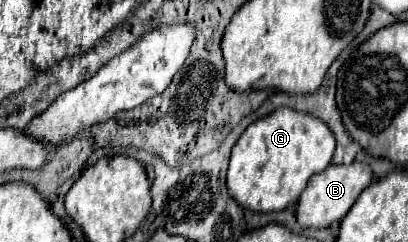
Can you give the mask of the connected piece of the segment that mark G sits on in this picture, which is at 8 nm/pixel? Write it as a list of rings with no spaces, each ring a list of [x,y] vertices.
[[[286,106],[276,108],[266,118],[250,124],[232,148],[226,180],[228,192],[240,206],[254,212],[284,210],[298,200],[312,174],[330,166],[334,146],[334,134],[322,120]]]

